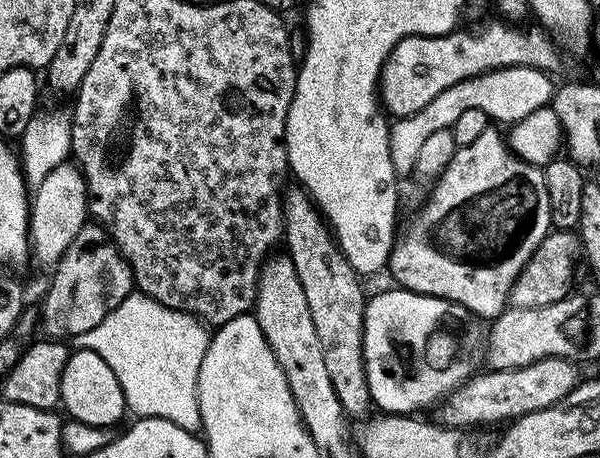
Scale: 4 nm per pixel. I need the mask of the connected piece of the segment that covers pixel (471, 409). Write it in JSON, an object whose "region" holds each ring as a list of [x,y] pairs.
{"region":[[[549,357],[524,367],[484,370],[473,375],[454,395],[438,404],[438,422],[442,426],[456,429],[479,427],[482,423],[503,425],[537,409],[545,409],[564,399],[581,382],[581,375],[575,367],[578,366],[570,359]]]}

